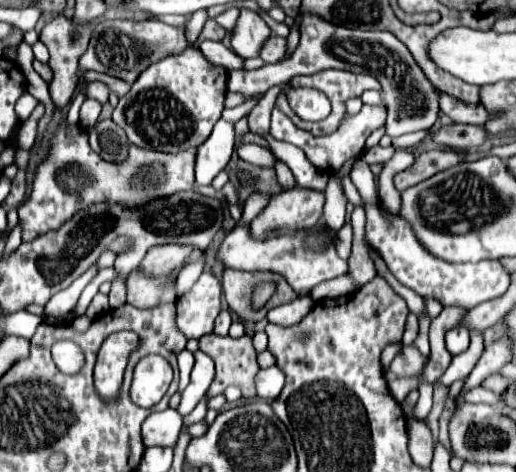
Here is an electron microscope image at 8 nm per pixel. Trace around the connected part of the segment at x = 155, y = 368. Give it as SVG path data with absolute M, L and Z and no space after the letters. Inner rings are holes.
M158 355L144 357L138 361L134 369L130 397L140 407L152 407L166 395L170 381L172 381L172 367L164 361L164 357Z

